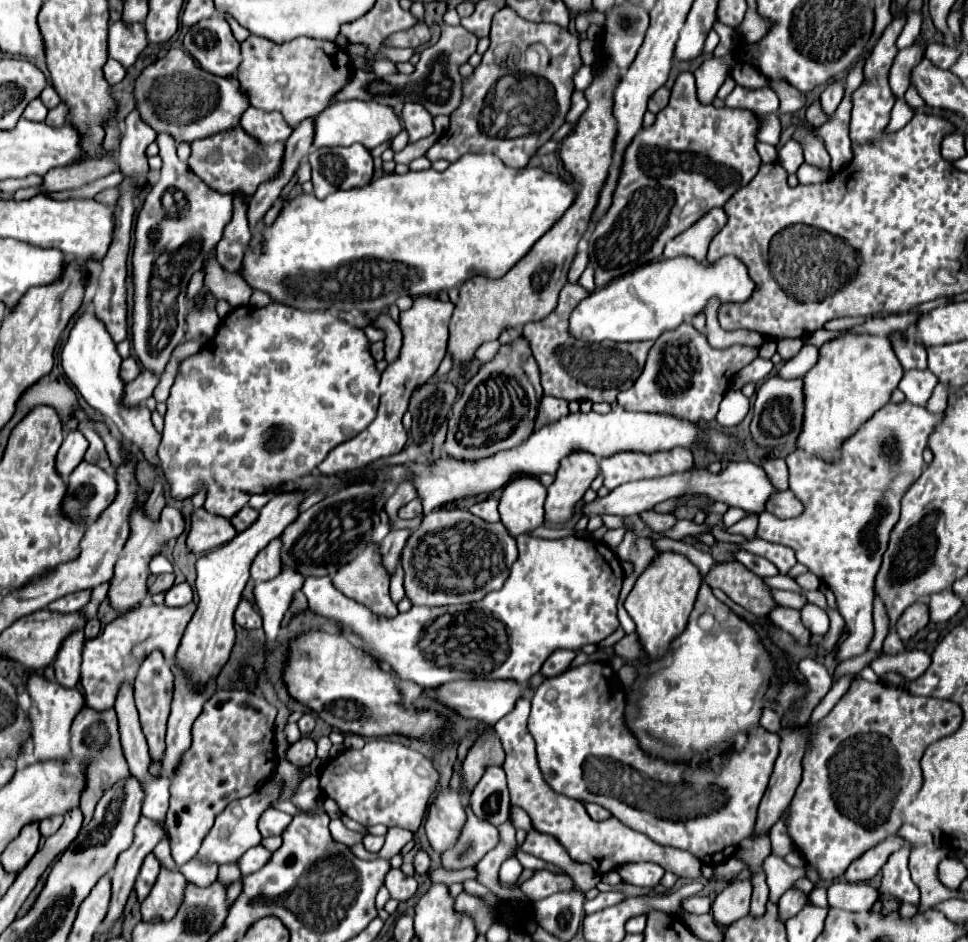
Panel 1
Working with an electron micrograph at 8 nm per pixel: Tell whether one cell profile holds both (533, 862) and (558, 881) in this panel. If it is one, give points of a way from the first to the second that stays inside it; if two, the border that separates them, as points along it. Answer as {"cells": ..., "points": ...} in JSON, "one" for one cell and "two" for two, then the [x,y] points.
{"cells":"two","points":[[534,871],[545,869],[550,870],[551,872],[564,872]]}

